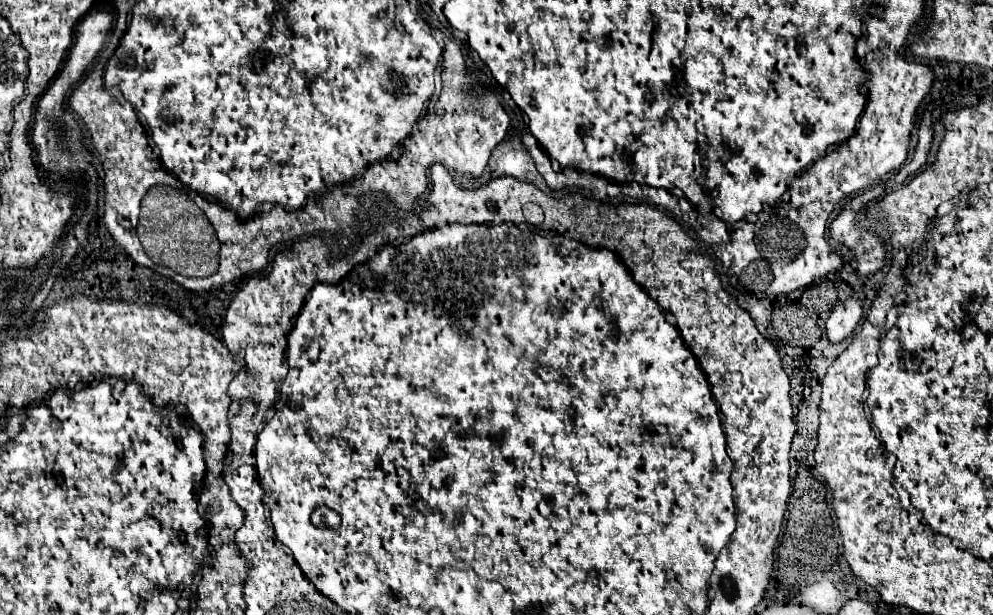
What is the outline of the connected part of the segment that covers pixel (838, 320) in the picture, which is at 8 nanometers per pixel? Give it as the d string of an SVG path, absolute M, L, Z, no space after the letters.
M850 301L850 305L836 305L826 319L826 337L830 343L844 341L858 325L862 317L862 303Z

